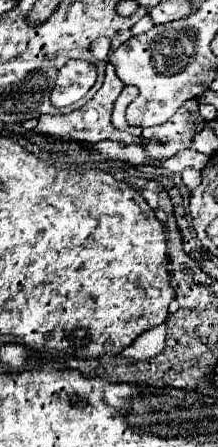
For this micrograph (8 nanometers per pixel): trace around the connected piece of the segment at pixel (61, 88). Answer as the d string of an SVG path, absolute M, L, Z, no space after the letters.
M68 61L60 71L52 95L56 107L66 107L82 99L96 83L96 65L92 61Z

